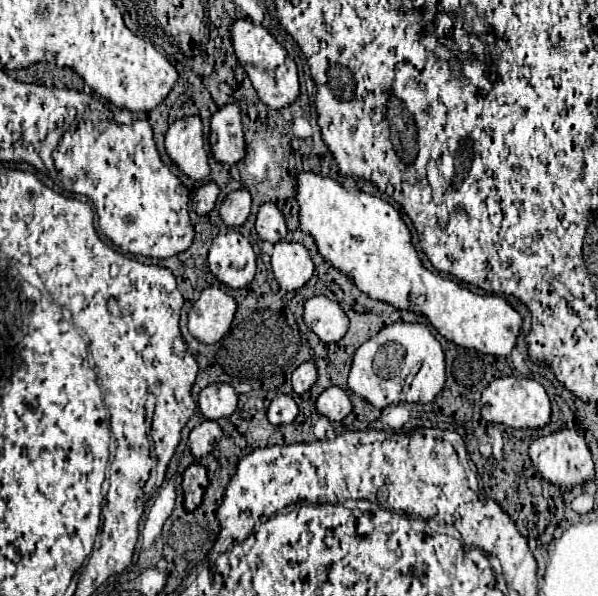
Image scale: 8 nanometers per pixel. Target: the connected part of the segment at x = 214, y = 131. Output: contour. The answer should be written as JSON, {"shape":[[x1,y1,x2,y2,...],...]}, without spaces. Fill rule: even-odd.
{"shape":[[236,104,220,108,210,122,210,152,220,164,236,164,244,158,244,132]]}

